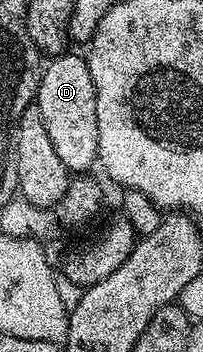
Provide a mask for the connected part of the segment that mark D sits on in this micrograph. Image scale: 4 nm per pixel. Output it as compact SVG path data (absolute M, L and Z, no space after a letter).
M65 51L53 56L43 66L40 86L36 88L34 104L42 111L42 123L46 123L46 135L58 153L58 159L73 174L85 172L87 165L95 166L98 158L98 119L96 118L96 92L94 79L90 79L90 67L83 56Z

